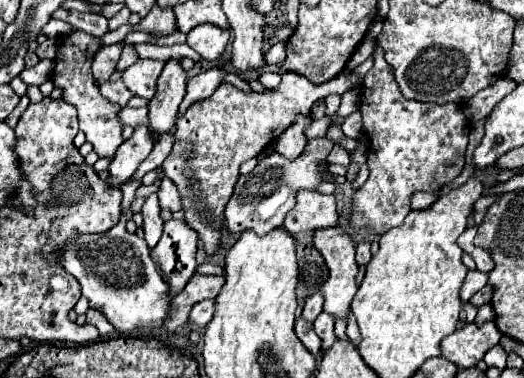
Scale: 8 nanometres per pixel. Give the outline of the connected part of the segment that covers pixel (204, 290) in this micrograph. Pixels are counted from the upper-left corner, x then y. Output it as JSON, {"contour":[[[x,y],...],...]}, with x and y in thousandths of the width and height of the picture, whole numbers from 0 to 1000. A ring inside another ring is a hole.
{"contour":[[[374,720],[355,751],[355,762],[340,783],[332,783],[332,820],[324,820],[324,841],[317,841],[313,868],[328,878],[340,862],[355,857],[366,810],[389,788],[412,788],[424,767],[424,751],[424,730],[385,730]]]}

